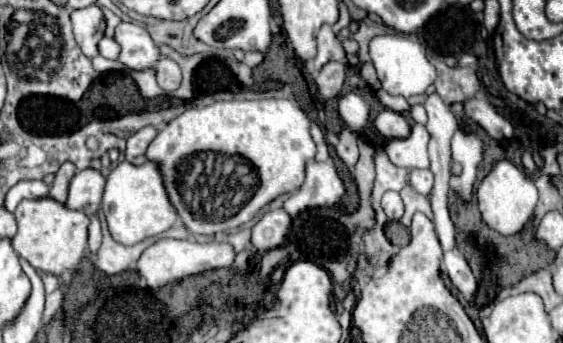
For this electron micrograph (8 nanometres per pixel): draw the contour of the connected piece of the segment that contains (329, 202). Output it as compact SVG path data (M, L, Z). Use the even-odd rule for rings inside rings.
M308 162L304 184L290 194L284 202L284 210L294 218L306 208L334 206L344 196L344 184L336 168L328 162Z

